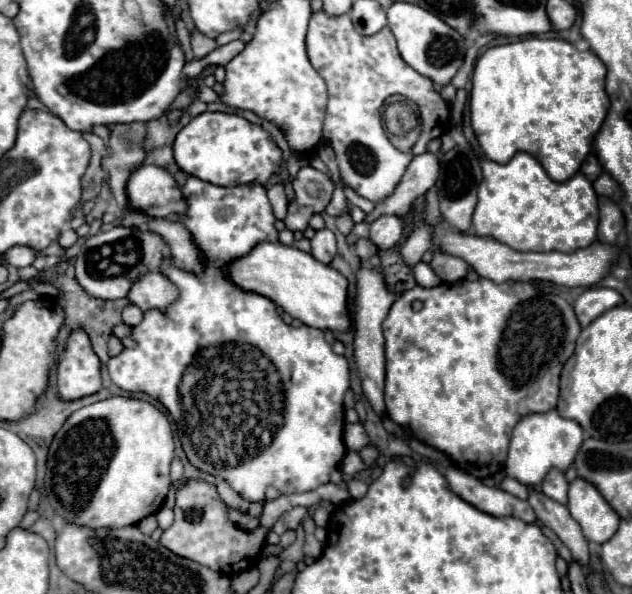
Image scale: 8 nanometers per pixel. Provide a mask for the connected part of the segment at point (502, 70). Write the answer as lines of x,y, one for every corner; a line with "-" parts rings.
529,36
489,48
475,64
471,88
471,124
485,156
493,162
507,164
517,152
527,152
543,164
545,172
555,182
569,180
577,174
605,122
609,110
605,74
607,68
597,54
581,52
573,44
559,38

